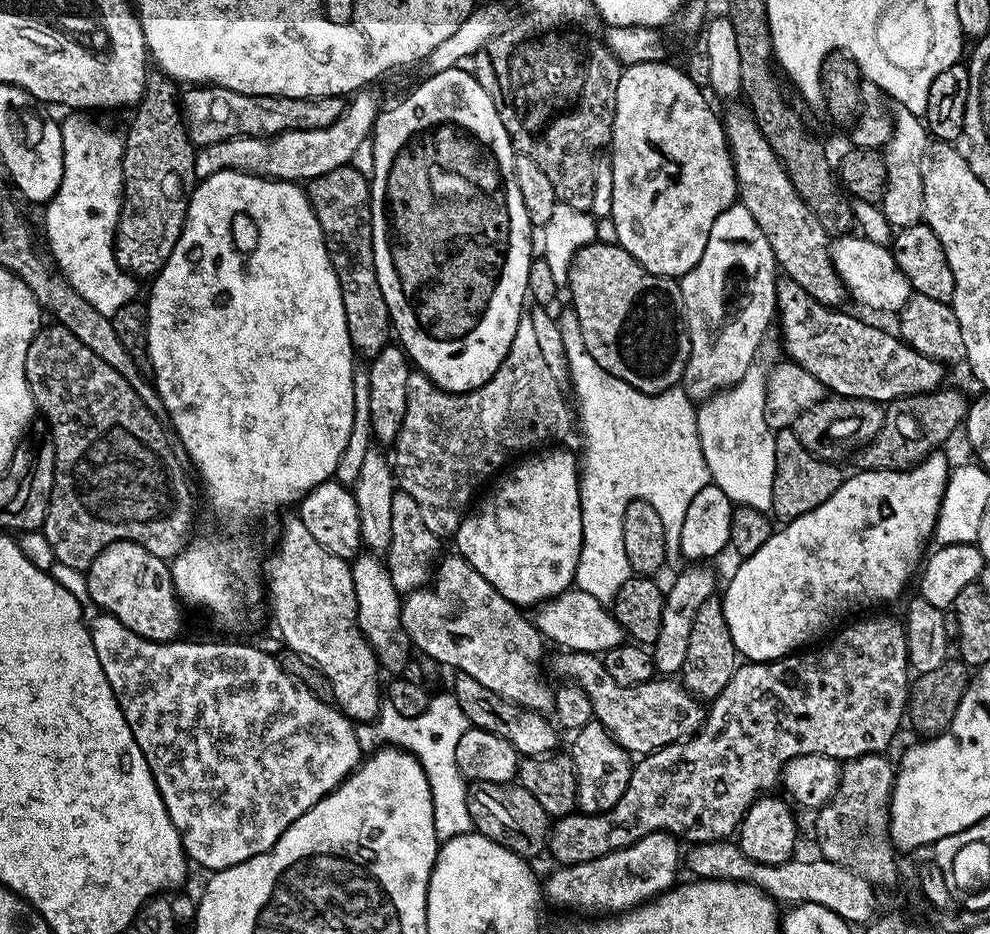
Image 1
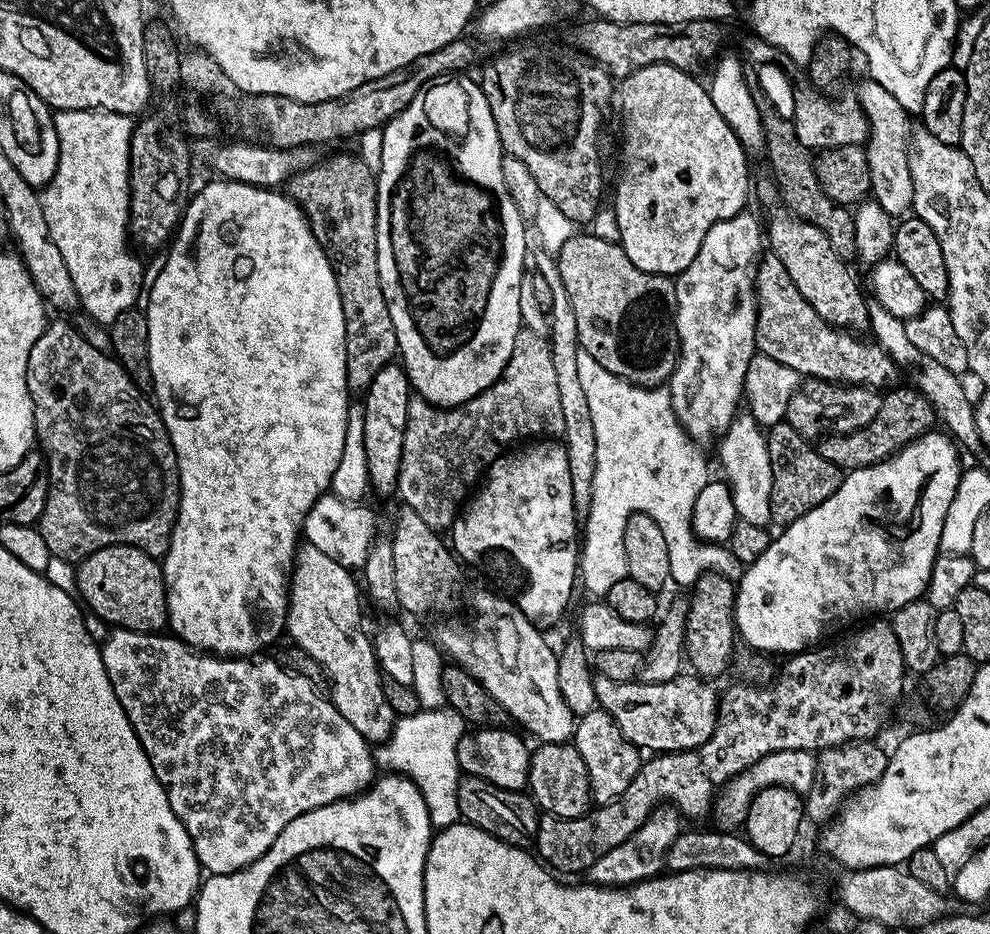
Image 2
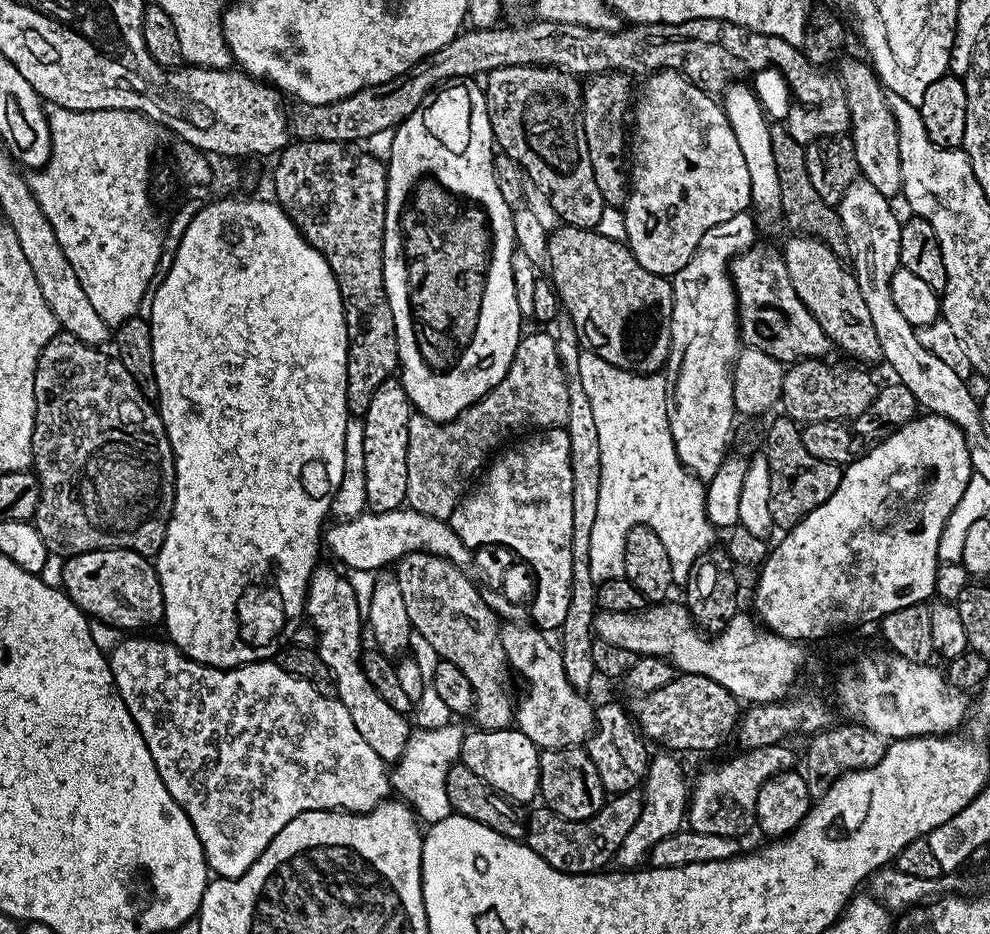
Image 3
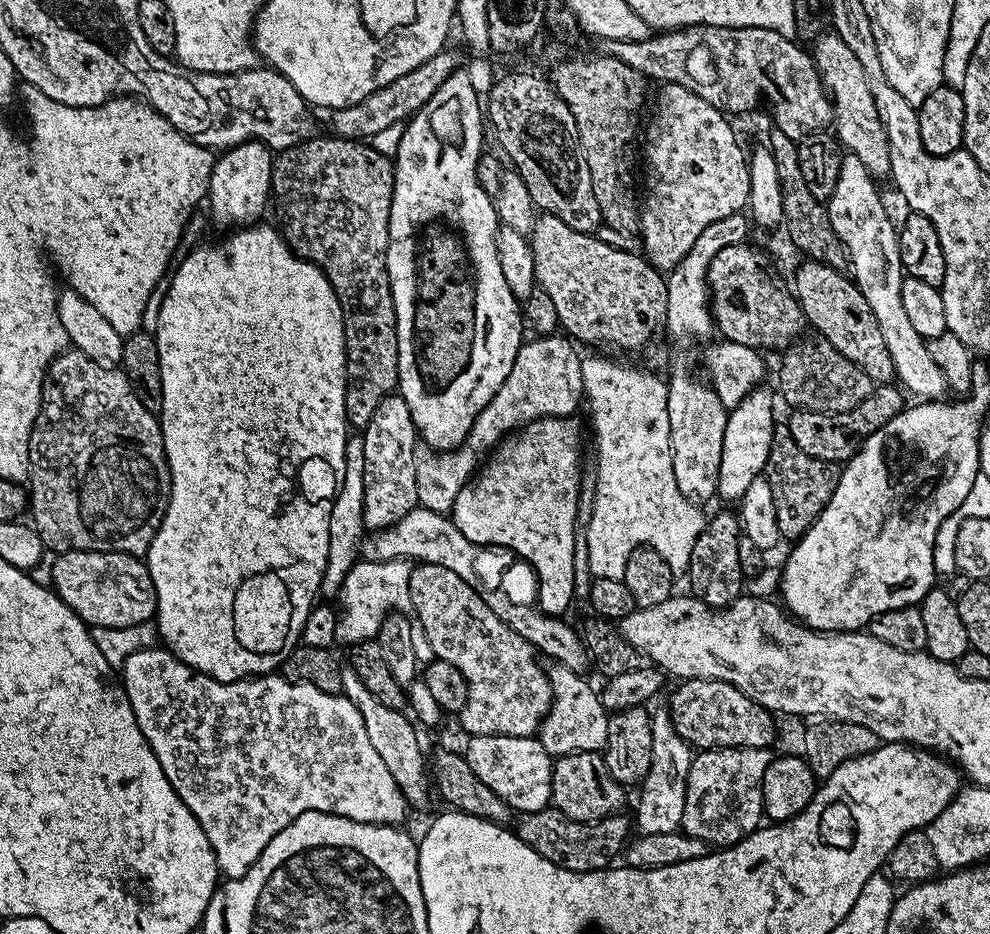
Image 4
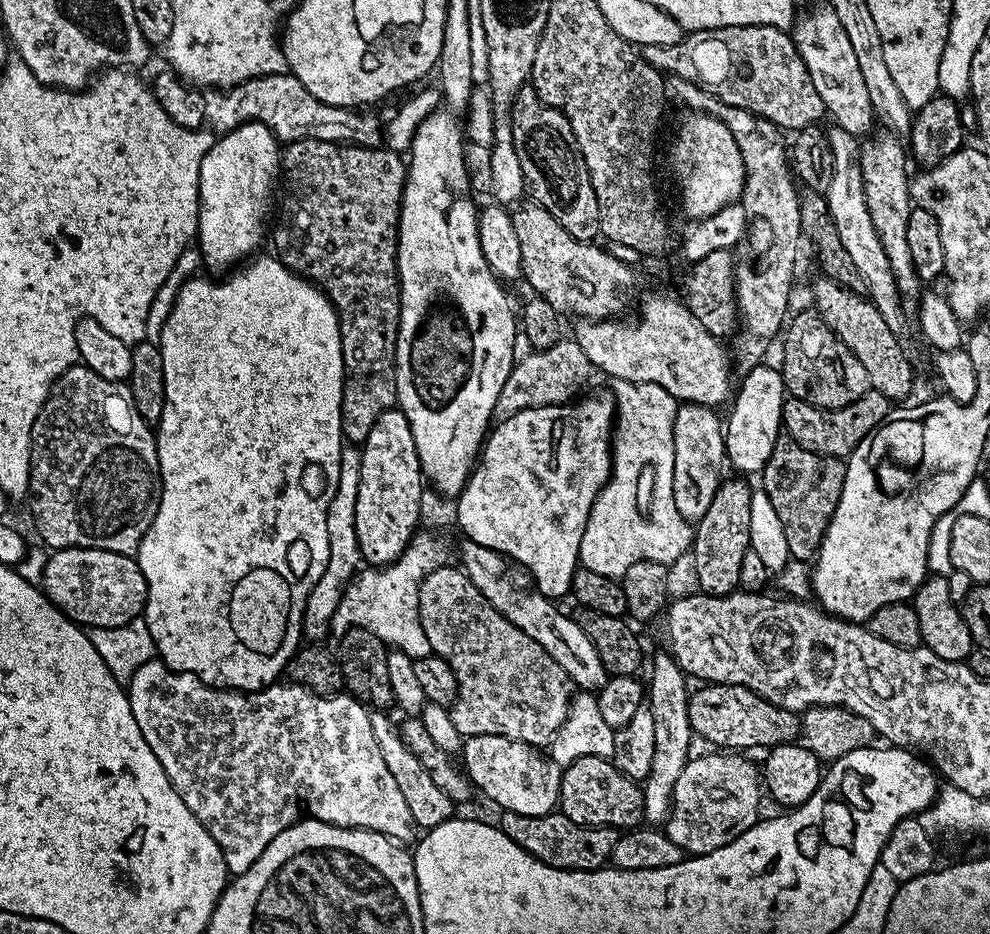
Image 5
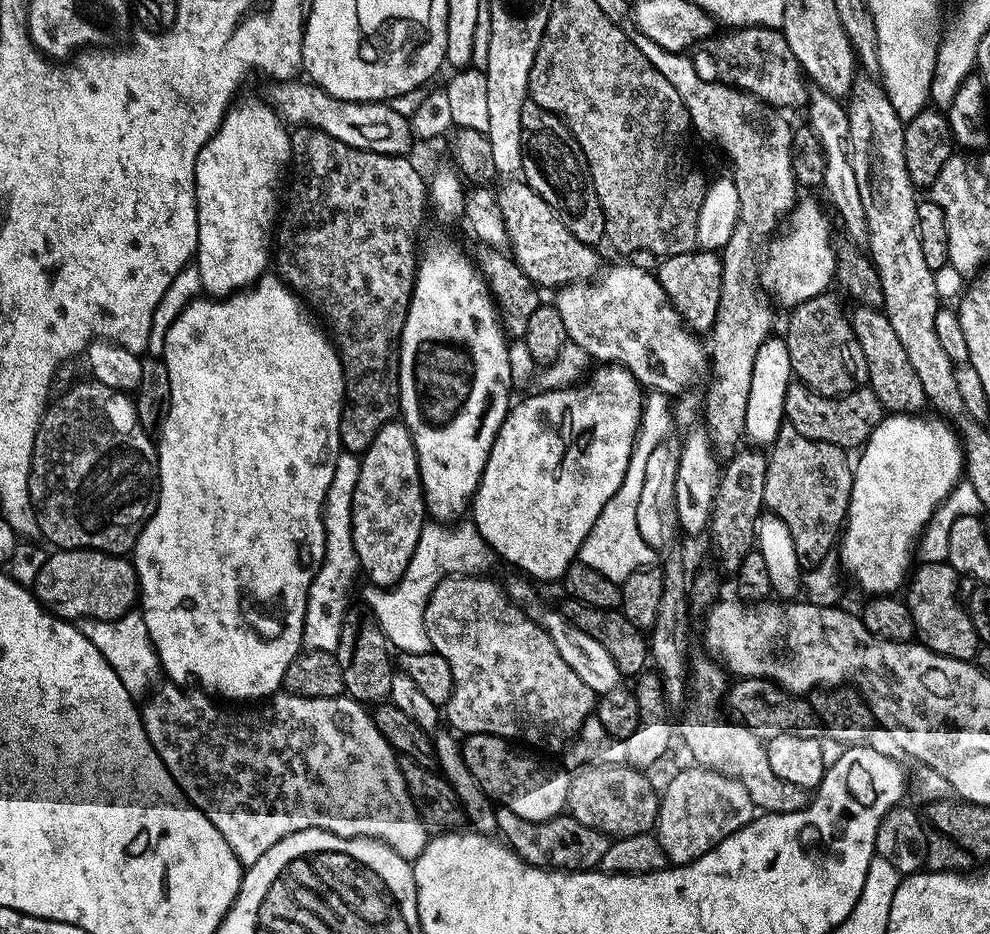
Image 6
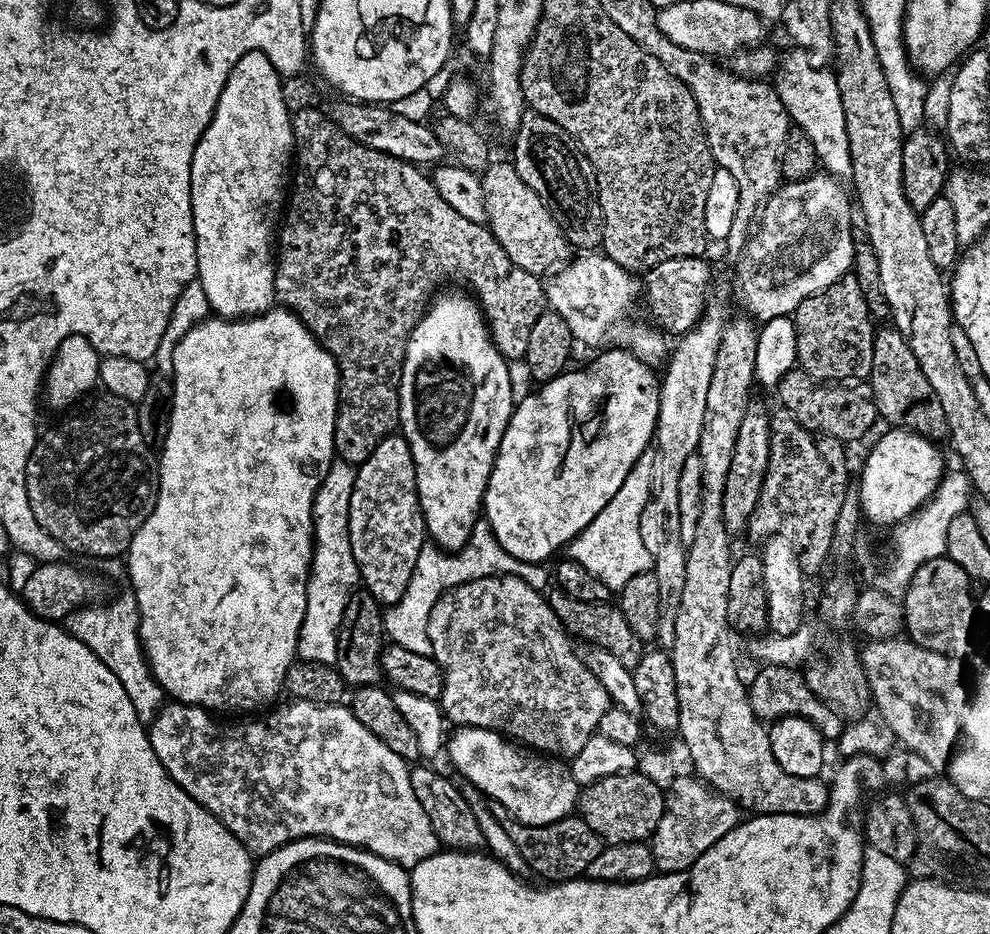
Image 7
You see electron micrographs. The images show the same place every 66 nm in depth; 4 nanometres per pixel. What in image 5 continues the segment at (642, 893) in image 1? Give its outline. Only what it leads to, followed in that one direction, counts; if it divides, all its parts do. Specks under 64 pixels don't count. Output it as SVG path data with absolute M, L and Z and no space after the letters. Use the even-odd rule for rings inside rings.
M661 650L653 660L651 657L650 668L651 664L652 681L649 679L646 684L646 703L654 714L654 748L650 774L643 780L642 787L645 821L649 825L660 826L667 820L668 811L672 808L672 795L674 784L678 782L678 774L682 774L689 762L694 733L688 717L689 677L667 650Z

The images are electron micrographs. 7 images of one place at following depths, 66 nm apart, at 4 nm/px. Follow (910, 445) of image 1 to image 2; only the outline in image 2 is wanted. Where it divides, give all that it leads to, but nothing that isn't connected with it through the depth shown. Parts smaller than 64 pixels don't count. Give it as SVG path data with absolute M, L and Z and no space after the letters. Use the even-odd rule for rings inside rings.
M915 387L896 388L893 392L887 392L883 393L878 414L874 414L874 422L859 428L857 432L841 432L825 436L819 441L818 450L822 458L826 458L826 462L834 462L834 466L842 470L865 468L877 464L880 460L888 459L906 447L910 441L933 431L937 423L936 411Z

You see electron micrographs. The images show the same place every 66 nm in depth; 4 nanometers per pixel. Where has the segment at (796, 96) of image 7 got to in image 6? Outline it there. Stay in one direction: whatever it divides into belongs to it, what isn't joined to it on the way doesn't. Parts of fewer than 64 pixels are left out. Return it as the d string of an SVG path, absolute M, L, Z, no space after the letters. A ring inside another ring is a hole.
M819 90L811 93L806 105L808 112L807 127L818 134L818 142L822 142L822 150L826 154L826 178L823 191L828 191L827 203L832 203L831 211L840 215L844 228L848 231L847 239L852 242L864 242L868 238L866 226L866 210L862 210L862 194L858 194L858 178L854 178L854 166L852 165L852 149L848 147L848 135L850 134L850 122L848 121L848 109L837 97L829 92Z

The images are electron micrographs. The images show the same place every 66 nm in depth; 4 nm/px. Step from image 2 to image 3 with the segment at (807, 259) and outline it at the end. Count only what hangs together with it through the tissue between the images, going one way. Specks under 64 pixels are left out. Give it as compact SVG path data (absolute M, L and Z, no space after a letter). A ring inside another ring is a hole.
M792 234L789 237L782 244L786 270L790 270L790 282L794 282L794 290L798 290L798 298L802 298L806 310L814 314L818 326L822 326L837 349L841 348L846 355L853 356L848 358L865 365L879 361L882 346L878 346L878 333L874 330L866 298L862 298L855 271L821 240L803 234Z

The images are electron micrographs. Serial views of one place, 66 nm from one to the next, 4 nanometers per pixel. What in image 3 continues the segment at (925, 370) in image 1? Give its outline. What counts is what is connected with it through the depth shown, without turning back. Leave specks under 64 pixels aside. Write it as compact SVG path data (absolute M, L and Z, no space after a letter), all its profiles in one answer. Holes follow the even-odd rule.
M757 242L730 264L743 343L762 350L762 354L770 354L770 358L785 366L791 366L798 360L827 357L827 352L833 351L834 345L822 326L818 326L814 314L806 310L802 298L798 298L798 290L794 290L794 282L790 282L790 270L786 270L783 251L772 244L775 243Z

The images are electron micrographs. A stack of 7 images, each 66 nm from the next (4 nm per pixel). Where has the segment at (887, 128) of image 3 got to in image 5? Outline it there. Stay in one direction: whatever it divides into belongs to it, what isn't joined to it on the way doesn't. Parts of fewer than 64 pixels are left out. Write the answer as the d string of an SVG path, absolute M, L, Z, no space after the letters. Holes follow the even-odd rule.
M827 2L813 3L795 17L790 35L802 62L806 62L806 70L810 70L810 82L814 82L818 98L822 98L825 113L829 117L833 116L836 119L833 120L835 125L846 130L851 136L867 137L873 131L872 103L866 94L866 81L862 78L858 57L854 54L846 29L838 19L838 14L834 12L834 6Z

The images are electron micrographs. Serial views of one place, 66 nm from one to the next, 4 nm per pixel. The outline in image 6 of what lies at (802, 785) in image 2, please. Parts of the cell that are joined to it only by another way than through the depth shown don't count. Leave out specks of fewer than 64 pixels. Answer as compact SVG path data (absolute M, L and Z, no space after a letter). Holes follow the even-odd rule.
M691 767L674 773L669 778L668 785L659 793L660 809L657 812L654 835L673 865L693 864L698 858L702 858L702 854L722 843L727 836L742 830L742 826L750 823L758 812L755 802L750 798L746 786L742 786L742 782L709 768Z

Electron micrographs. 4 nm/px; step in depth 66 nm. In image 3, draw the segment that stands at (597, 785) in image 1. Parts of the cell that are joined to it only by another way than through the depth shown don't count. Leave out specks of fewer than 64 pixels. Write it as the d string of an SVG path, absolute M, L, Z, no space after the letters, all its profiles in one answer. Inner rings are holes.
M608 702L601 707L599 705L595 714L596 726L586 742L586 751L598 767L605 791L610 794L635 791L648 775L650 751L645 737L638 731L631 713L616 702Z

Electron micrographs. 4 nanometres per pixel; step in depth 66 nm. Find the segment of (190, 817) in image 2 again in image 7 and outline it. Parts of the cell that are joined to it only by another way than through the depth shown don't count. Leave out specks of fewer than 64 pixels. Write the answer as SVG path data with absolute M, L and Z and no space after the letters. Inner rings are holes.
M292 700L281 708L273 707L265 720L248 720L245 724L228 724L223 728L217 717L209 709L181 704L179 702L165 703L164 707L148 728L148 737L152 743L154 754L162 762L164 769L170 774L173 782L186 794L190 794L208 812L213 812L219 820L246 845L253 854L267 854L288 844L292 840L309 838L327 838L337 840L340 844L353 844L355 848L364 848L367 852L378 854L387 860L401 864L403 868L412 869L418 862L430 858L435 852L441 851L440 839L434 834L434 826L430 826L430 818L426 818L426 810L414 798L414 786L410 786L409 765L386 742L382 742L358 718L354 718L351 707L344 704L315 704L305 700Z

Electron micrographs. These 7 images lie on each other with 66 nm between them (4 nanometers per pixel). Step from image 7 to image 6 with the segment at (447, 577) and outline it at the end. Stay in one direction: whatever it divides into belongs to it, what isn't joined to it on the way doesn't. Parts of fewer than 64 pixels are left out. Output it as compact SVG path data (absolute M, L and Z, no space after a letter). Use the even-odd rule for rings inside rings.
M440 522L425 523L418 538L418 546L414 546L414 558L410 558L410 566L406 566L406 574L402 574L400 581L393 588L365 587L367 611L376 619L384 637L397 653L422 654L432 651L432 643L424 625L426 602L432 591L447 577L461 575L465 570L480 570L476 568L494 560L492 549L488 547L476 525L464 523L452 522L447 526Z

